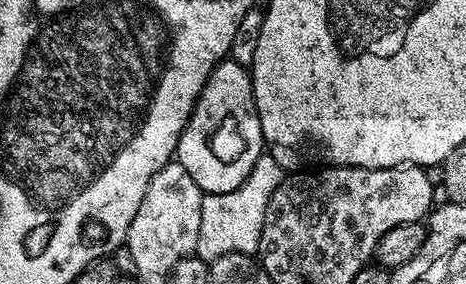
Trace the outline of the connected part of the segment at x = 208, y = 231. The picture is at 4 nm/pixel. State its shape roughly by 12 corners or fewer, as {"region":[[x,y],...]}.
{"region":[[261,154],[226,194],[205,195],[195,255],[255,253],[286,169]]}

